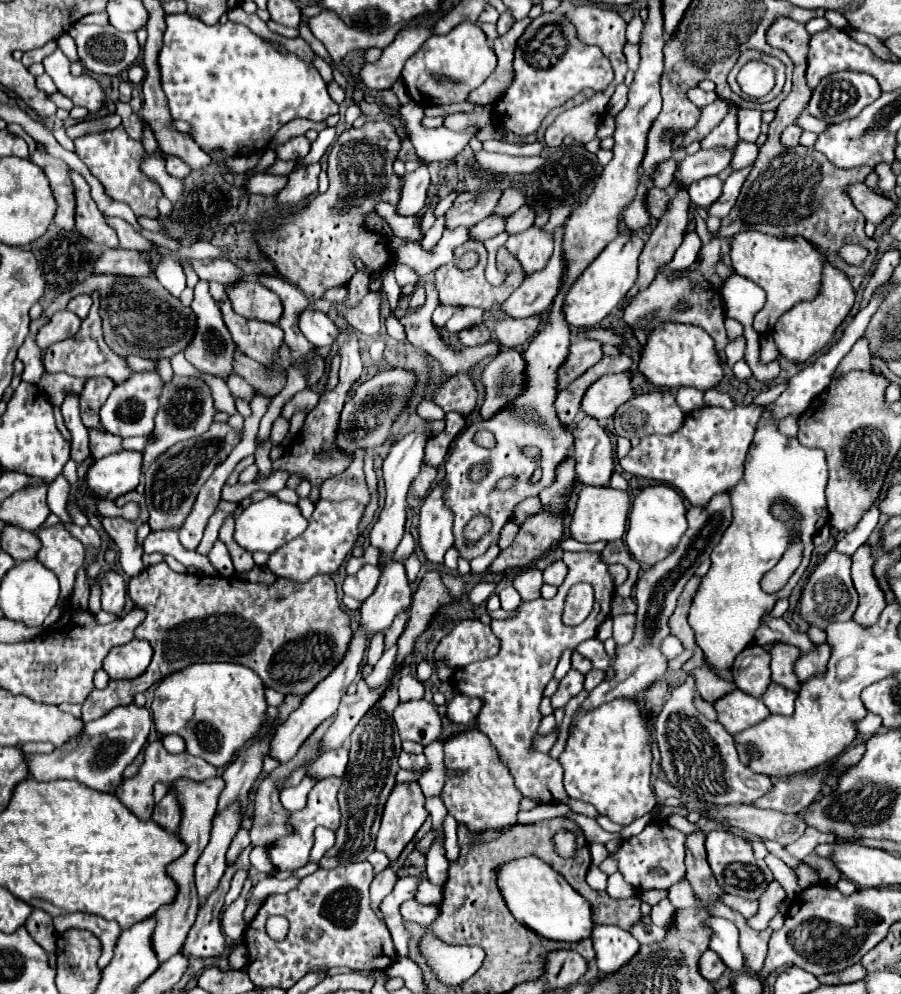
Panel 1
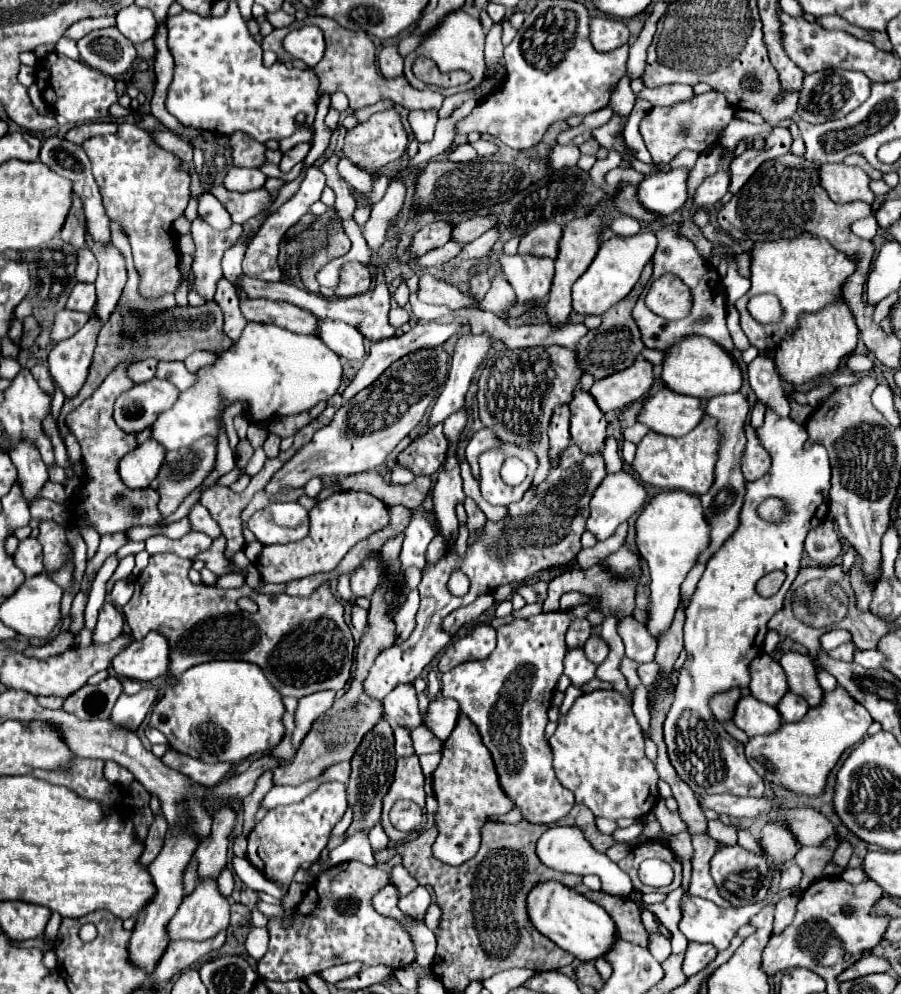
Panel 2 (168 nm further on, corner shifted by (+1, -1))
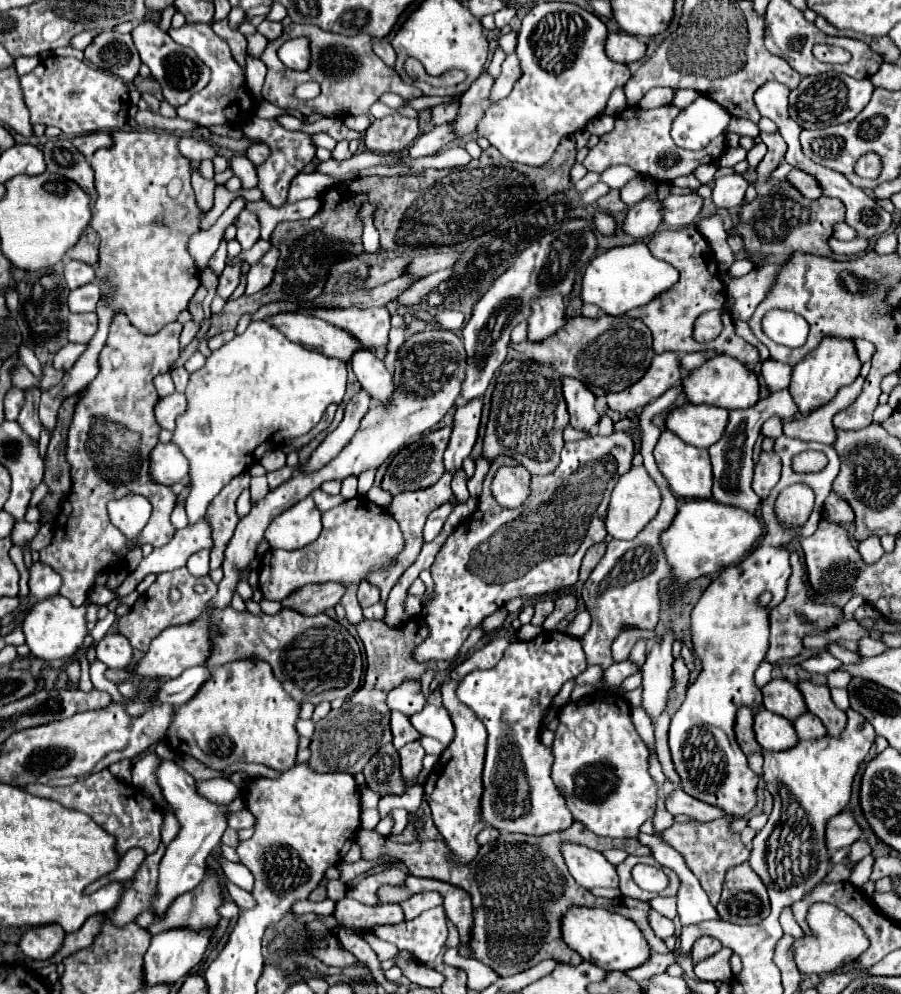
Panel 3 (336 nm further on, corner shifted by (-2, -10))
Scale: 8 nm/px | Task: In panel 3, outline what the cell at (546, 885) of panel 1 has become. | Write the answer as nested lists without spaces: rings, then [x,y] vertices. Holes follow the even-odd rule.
[[[570,908],[562,918],[564,942],[582,958],[602,966],[604,970],[632,970],[650,958],[650,946],[642,930],[630,918],[608,912],[604,908]]]

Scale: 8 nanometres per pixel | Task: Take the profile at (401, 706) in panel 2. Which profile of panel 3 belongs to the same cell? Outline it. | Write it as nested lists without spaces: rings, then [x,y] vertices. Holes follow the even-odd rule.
[[[404,680],[400,686],[390,690],[388,694],[388,708],[400,710],[404,714],[416,714],[426,704],[426,698],[422,694],[418,680]]]

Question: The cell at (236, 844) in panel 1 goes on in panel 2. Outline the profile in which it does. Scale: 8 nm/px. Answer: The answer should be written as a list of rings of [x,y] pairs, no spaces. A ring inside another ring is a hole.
[[[227,867],[219,873],[217,885],[219,885],[219,891],[221,891],[225,897],[231,895],[231,891],[233,891],[233,873],[231,873]]]

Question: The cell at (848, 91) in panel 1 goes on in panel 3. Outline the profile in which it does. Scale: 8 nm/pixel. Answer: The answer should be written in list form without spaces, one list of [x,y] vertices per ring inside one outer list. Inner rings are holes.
[[[840,72],[804,76],[800,80],[800,84],[788,96],[788,116],[800,128],[806,128],[806,130],[826,128],[826,126],[832,126],[832,124],[850,122],[868,104],[872,92],[874,92],[874,86],[872,86],[872,82],[868,78],[856,80],[856,78],[840,74]]]

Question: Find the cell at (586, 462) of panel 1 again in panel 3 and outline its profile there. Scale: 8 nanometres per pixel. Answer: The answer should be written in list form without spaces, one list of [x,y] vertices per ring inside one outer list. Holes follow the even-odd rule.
[[[560,378],[562,380],[562,394],[570,412],[570,424],[576,430],[592,430],[600,418],[594,408],[594,394],[576,378]]]

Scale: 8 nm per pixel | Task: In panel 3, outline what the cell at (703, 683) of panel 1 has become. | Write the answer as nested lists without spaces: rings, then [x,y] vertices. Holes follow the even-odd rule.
[[[742,708],[736,718],[736,738],[742,746],[742,752],[748,754],[762,754],[760,744],[754,738],[754,712],[750,708]]]

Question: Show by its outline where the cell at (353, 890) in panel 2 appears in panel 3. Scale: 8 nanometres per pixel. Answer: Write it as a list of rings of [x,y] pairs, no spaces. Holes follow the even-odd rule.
[[[436,906],[428,912],[422,912],[422,916],[416,920],[394,926],[378,926],[372,932],[382,940],[392,942],[400,950],[418,954],[420,962],[430,964],[442,952],[448,940],[446,912],[444,906]]]

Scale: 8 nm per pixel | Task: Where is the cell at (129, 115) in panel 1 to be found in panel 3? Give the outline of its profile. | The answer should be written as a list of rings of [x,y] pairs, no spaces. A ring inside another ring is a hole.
[[[184,136],[180,140],[180,152],[190,158],[190,160],[204,160],[204,158],[214,158],[216,156],[216,150],[214,146],[204,140],[204,138],[198,138],[198,136]]]

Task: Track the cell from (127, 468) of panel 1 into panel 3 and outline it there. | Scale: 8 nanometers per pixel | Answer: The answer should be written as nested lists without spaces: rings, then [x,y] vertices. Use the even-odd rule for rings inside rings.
[[[158,444],[150,454],[150,478],[158,484],[172,486],[184,480],[188,474],[188,460],[182,450],[174,444]]]

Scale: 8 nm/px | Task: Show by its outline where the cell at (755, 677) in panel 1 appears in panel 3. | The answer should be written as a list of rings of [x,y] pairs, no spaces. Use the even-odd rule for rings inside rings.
[[[784,678],[770,680],[762,688],[762,694],[764,694],[764,708],[766,710],[770,710],[774,714],[780,714],[780,716],[784,716],[784,718],[788,718],[792,722],[798,716],[802,716],[804,712],[808,712],[804,696],[798,690],[798,686],[784,680]]]

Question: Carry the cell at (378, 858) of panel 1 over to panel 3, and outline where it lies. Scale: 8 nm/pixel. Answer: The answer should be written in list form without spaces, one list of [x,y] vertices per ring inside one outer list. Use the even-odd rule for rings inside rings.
[[[392,810],[392,818],[394,818],[394,834],[398,836],[406,828],[410,814],[408,810]]]

